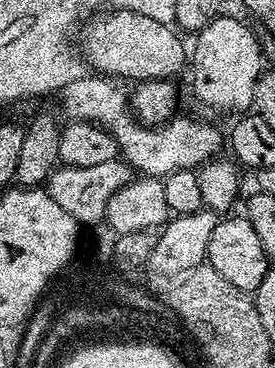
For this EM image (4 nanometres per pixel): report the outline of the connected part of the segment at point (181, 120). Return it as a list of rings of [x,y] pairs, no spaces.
[[[85,75],[81,79],[73,79],[57,97],[60,103],[63,104],[64,118],[72,121],[89,121],[102,125],[109,130],[114,135],[117,144],[119,144],[122,160],[126,161],[136,174],[145,177],[162,179],[173,175],[177,171],[198,170],[199,166],[204,165],[207,161],[216,160],[220,156],[219,148],[222,145],[224,148],[225,145],[224,130],[222,133],[215,125],[209,125],[205,121],[198,121],[195,117],[179,117],[180,115],[172,116],[170,121],[165,121],[161,125],[145,125],[129,112],[128,94],[126,92],[123,94],[123,89],[119,85],[122,84],[116,83],[106,75]]]

